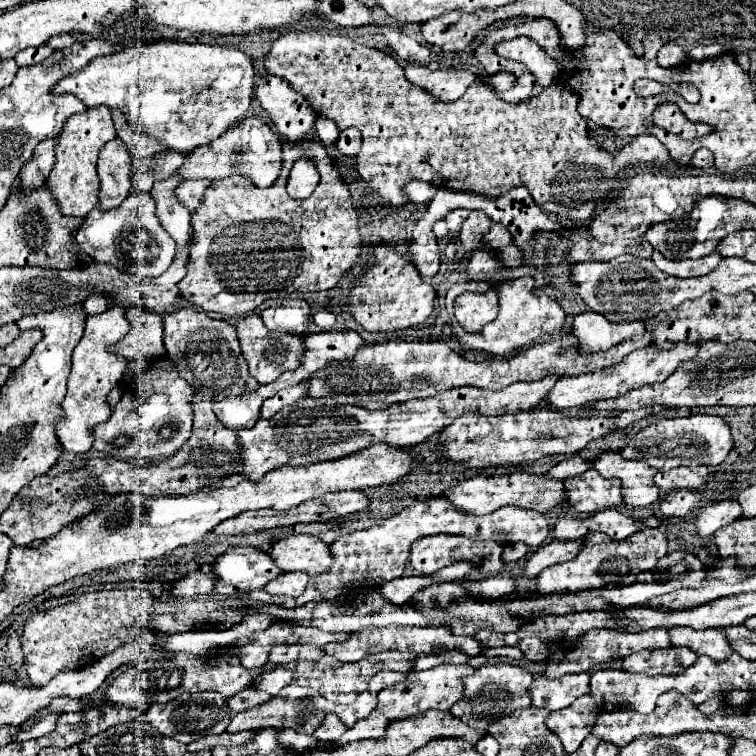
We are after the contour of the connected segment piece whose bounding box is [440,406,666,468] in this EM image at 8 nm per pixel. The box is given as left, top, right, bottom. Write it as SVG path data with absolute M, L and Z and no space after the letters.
M664 406L624 410L620 416L598 416L588 418L566 416L560 410L552 408L530 408L520 412L506 412L502 416L484 416L484 414L464 414L460 420L454 420L448 428L440 432L440 444L446 450L446 458L454 462L468 464L470 468L486 468L498 464L522 464L532 462L548 454L574 454L584 450L590 440L608 436L616 430L626 430L634 422L648 418L666 410Z

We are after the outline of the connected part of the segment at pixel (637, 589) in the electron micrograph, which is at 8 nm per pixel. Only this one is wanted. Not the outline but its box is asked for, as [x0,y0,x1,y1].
[604,572,664,608]

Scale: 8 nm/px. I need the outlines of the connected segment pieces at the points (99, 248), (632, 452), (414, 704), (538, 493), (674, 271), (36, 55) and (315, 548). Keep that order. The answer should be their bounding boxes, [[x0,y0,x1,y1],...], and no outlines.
[[76,192,174,278],[620,416,734,470],[334,664,474,746],[442,472,566,514],[652,252,722,278],[14,46,46,66],[270,534,334,576]]

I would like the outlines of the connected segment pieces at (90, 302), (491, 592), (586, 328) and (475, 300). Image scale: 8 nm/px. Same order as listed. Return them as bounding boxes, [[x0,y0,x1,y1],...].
[[84,296,108,316],[468,576,516,598],[572,312,634,352],[454,286,498,332]]

